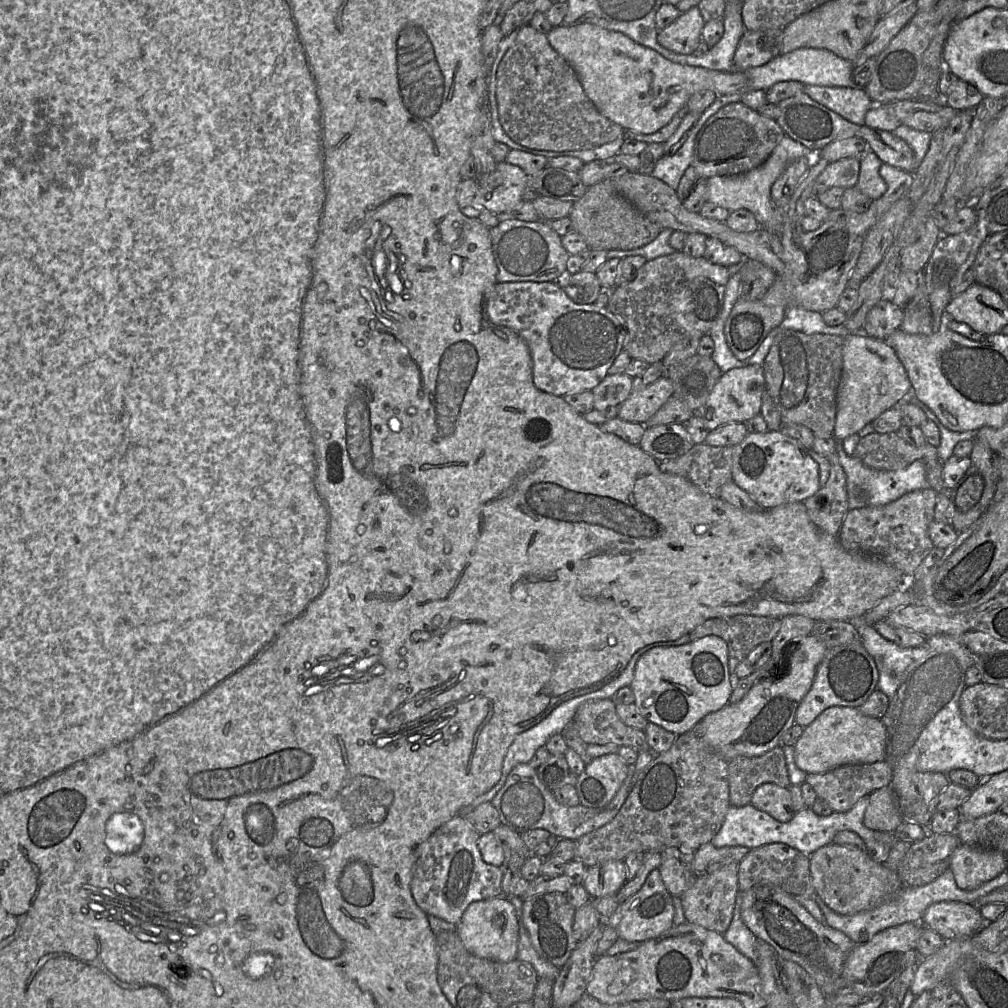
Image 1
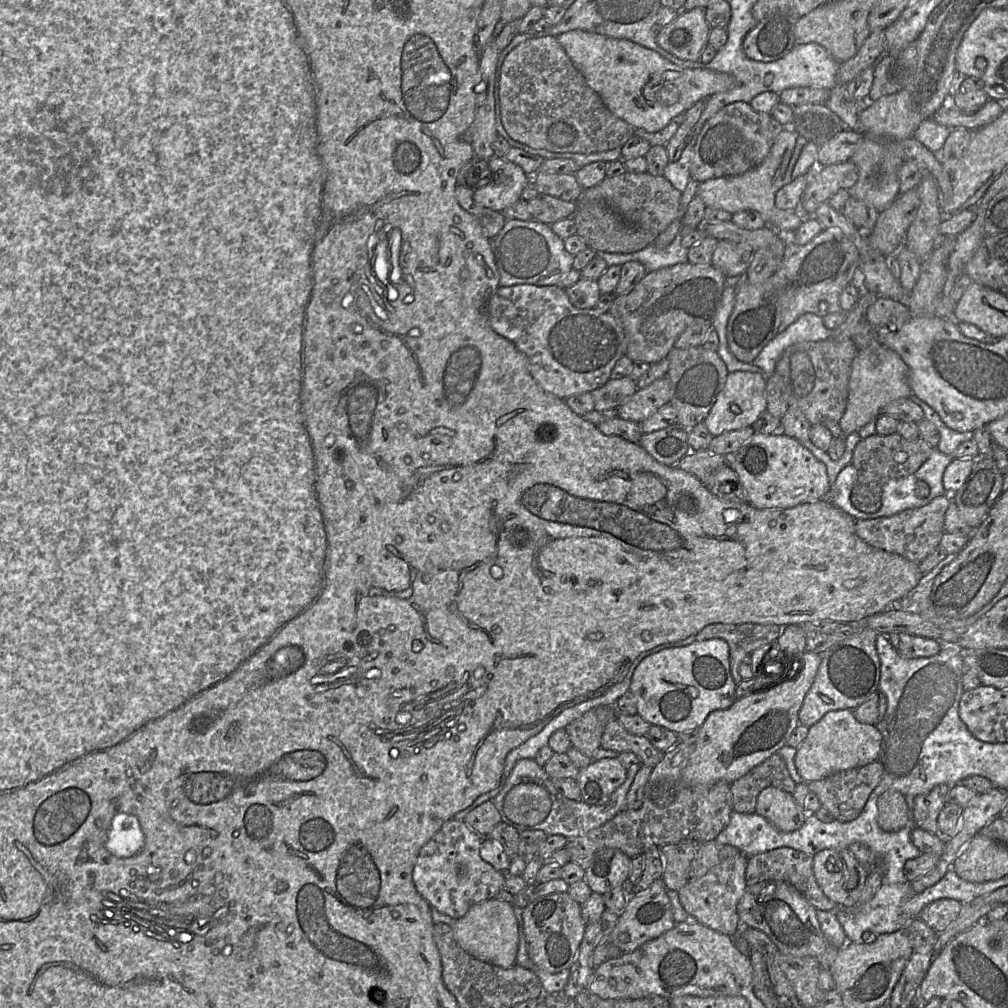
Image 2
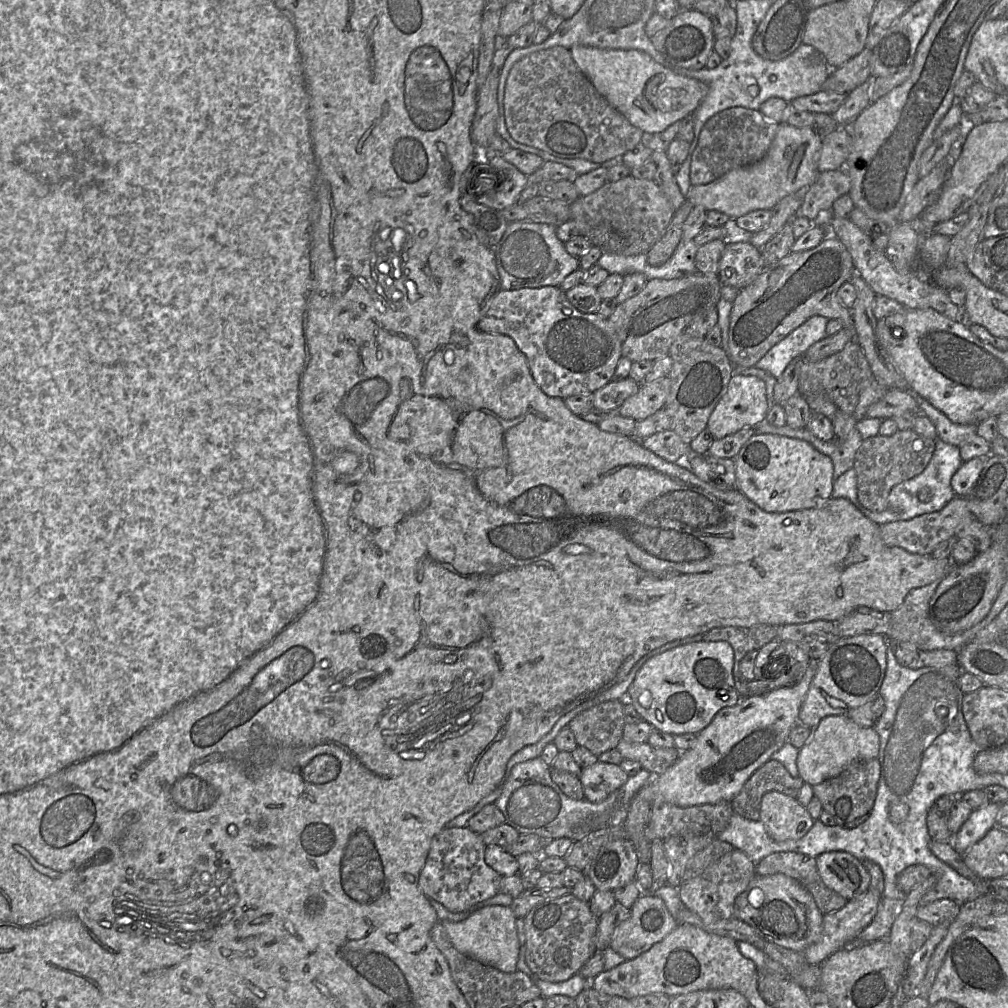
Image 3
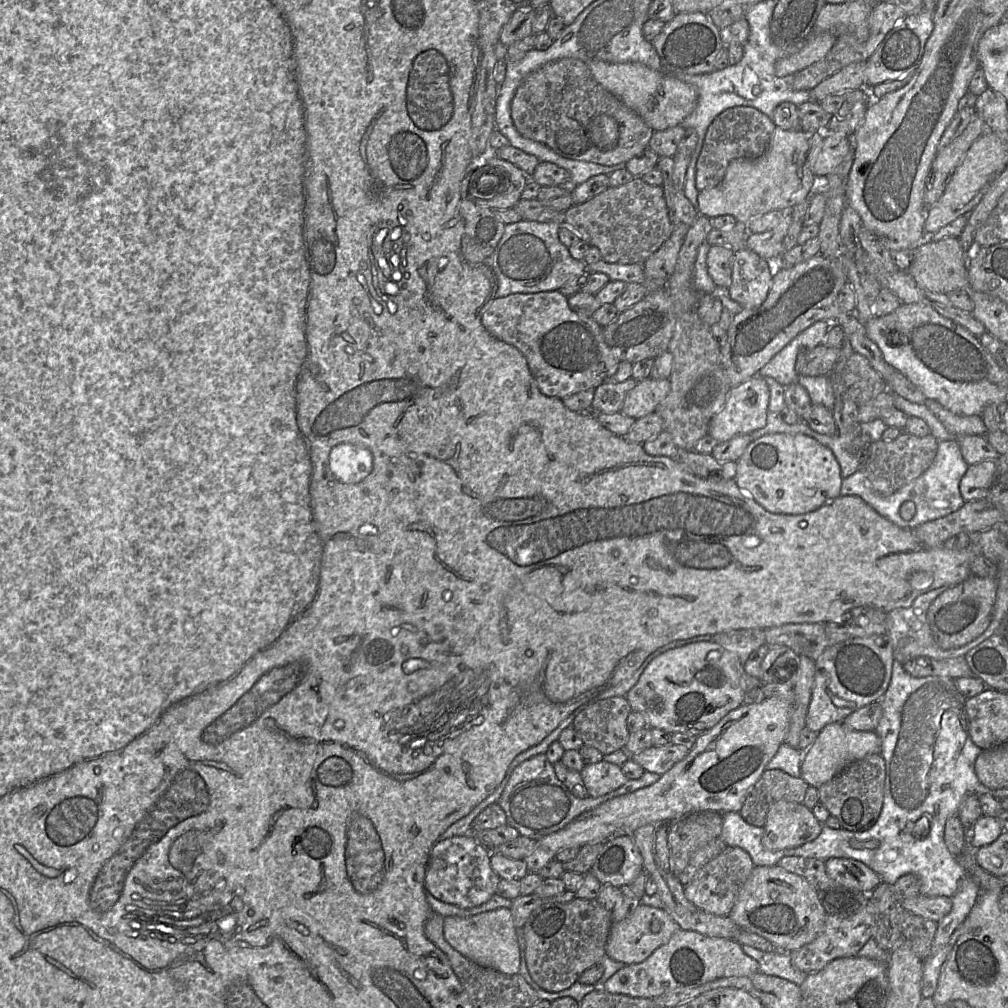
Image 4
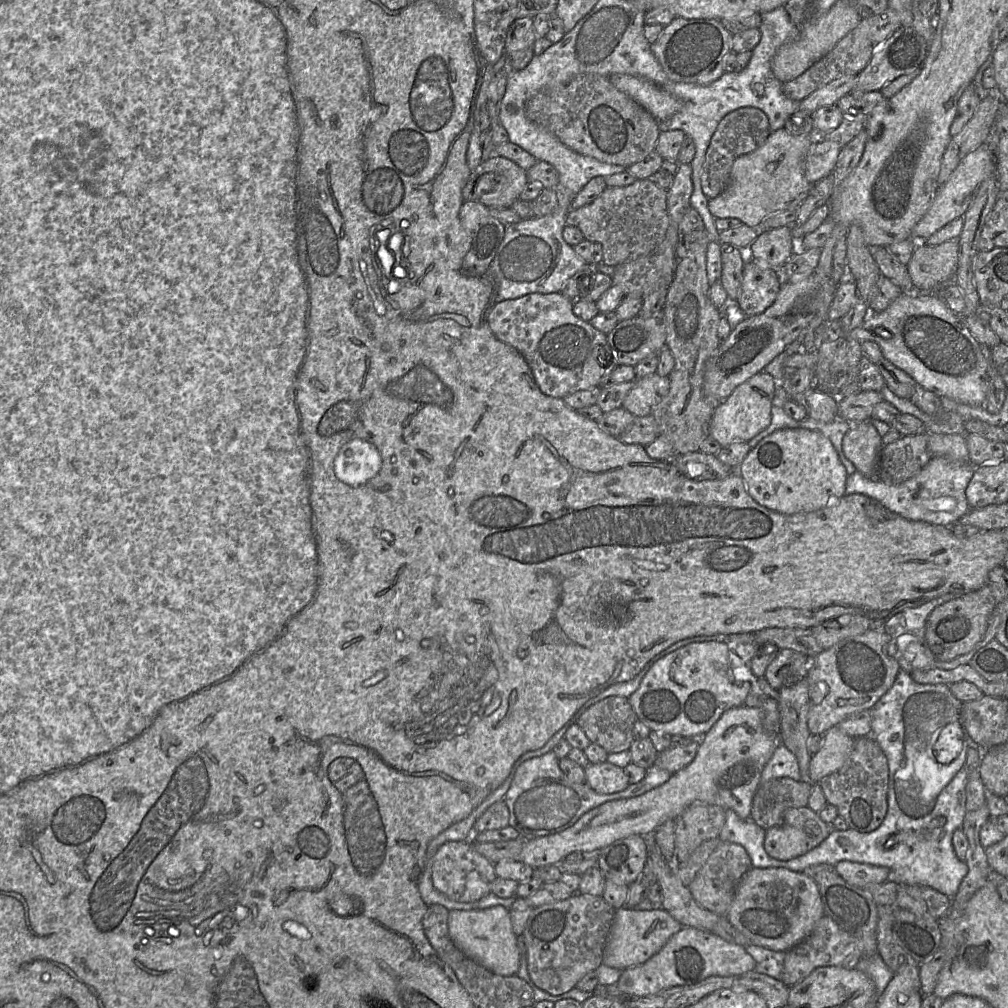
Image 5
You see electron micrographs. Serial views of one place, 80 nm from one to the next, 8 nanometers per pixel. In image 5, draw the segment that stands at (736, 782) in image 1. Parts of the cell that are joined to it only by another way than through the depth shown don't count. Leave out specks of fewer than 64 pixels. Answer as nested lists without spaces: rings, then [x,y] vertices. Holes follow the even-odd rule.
[[[789,777],[760,782],[753,796],[750,819],[764,829],[781,824],[786,809],[807,806],[812,784]]]

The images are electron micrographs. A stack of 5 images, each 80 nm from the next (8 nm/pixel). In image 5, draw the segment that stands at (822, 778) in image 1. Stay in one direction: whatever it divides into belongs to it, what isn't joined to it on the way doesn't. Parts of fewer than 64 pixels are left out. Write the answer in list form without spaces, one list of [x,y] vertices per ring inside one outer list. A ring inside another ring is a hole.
[[[871,736],[855,738],[853,748],[843,765],[818,783],[828,804],[837,808],[849,828],[859,832],[872,832],[884,821],[888,810],[889,766],[887,757]]]

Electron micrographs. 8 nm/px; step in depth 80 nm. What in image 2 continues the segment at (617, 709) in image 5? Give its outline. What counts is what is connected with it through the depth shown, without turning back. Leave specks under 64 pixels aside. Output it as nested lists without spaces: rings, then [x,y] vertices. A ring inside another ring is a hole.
[[[615,704],[601,705],[587,711],[564,729],[572,746],[592,759],[594,752],[601,747],[601,738],[606,725],[614,718],[618,718]]]

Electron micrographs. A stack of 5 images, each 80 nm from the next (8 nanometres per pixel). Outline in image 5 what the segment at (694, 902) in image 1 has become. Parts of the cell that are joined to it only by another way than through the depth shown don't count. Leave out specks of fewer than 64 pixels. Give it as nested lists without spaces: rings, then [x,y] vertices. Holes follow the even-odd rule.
[[[721,841],[699,869],[688,889],[693,899],[704,909],[725,916],[743,876],[751,869],[751,859],[739,844]]]

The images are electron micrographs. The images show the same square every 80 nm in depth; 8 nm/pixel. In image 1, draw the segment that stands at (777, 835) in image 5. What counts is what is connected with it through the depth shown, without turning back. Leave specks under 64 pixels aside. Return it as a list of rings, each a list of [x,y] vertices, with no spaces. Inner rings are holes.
[[[774,783],[759,785],[752,794],[751,803],[780,822],[788,822],[795,815],[789,788]]]

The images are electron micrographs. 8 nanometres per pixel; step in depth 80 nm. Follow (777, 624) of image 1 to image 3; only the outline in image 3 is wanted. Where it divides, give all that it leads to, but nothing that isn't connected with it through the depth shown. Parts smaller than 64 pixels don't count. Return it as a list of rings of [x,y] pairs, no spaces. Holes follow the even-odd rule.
[[[755,625],[752,627],[717,627],[703,635],[701,641],[727,641],[734,651],[733,677],[739,692],[739,685],[747,679],[740,672],[740,662],[750,651],[759,650],[768,642],[776,639],[778,627],[771,625]]]

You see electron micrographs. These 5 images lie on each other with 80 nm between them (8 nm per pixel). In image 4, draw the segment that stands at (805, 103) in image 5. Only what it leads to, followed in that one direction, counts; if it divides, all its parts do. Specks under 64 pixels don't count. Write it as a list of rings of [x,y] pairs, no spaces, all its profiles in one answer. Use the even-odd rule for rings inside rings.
[[[856,62],[845,66],[813,88],[809,101],[819,102],[828,95],[863,88],[865,66],[866,62]]]

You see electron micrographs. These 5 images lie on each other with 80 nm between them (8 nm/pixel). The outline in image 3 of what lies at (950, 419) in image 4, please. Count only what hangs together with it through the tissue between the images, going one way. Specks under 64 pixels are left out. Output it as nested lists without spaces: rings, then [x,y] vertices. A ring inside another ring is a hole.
[[[915,395],[915,399],[920,413],[930,419],[936,428],[938,438],[943,442],[959,447],[969,436],[975,434],[977,424],[955,424],[923,397]]]

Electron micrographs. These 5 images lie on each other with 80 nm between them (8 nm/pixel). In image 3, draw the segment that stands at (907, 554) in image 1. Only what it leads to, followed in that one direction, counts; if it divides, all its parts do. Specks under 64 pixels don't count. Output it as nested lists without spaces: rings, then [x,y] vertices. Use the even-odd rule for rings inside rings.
[[[956,495],[939,511],[919,515],[910,520],[899,520],[880,525],[880,536],[887,546],[897,546],[913,554],[927,555],[931,554],[941,542],[955,536],[964,524],[974,519],[965,497]]]

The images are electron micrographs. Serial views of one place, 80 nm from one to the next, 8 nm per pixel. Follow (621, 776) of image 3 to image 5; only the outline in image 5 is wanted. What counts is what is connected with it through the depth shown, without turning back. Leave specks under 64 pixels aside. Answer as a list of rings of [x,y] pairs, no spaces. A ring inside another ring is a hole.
[[[608,761],[589,764],[585,768],[586,782],[599,794],[620,792],[629,785],[624,769]]]

